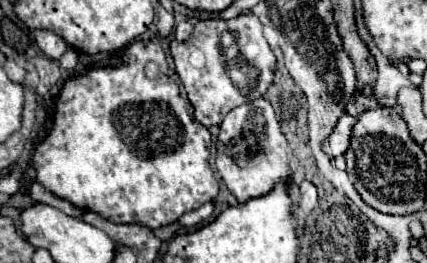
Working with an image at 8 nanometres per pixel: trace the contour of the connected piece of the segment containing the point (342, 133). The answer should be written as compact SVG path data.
M345 114L345 116L339 120L339 124L335 126L335 130L331 132L329 140L325 140L323 150L325 150L331 158L341 156L341 154L347 152L349 140L351 140L351 130L353 130L353 124L355 124L355 122L357 122L357 120L355 120L353 116Z

